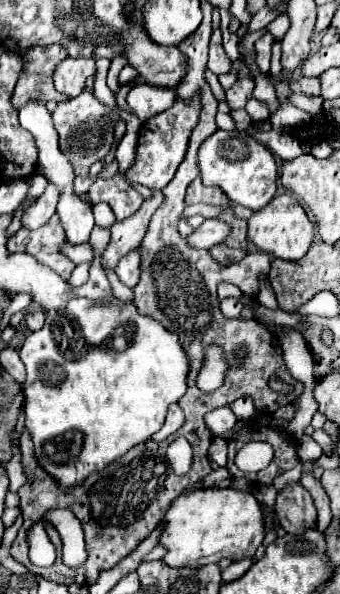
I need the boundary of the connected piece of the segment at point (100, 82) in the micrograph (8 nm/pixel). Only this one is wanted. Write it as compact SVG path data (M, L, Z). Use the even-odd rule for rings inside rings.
M99 59L95 65L97 65L97 75L95 75L94 95L102 103L115 108L117 106L115 95L110 91L106 83L107 69L109 69L111 61L109 59Z

